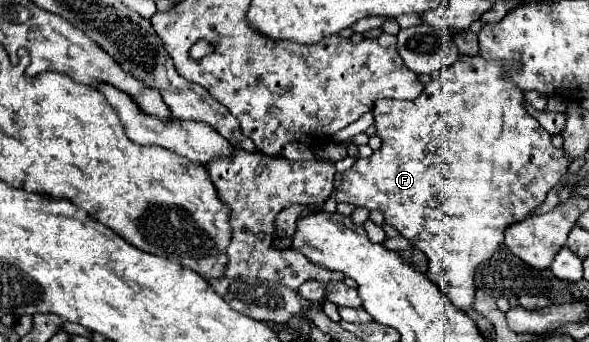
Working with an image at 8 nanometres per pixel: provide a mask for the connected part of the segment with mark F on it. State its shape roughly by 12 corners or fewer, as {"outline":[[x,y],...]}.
{"outline":[[507,66],[377,100],[335,202],[383,212],[463,312],[571,164]]}

